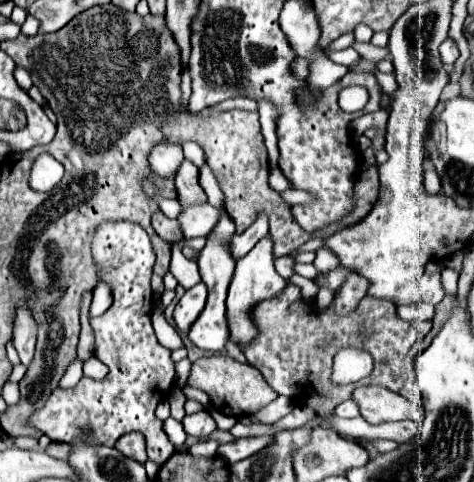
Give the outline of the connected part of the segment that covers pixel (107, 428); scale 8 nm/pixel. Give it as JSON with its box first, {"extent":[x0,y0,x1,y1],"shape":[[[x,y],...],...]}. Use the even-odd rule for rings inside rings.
{"extent":[30,221,176,465],"shape":[[[104,221],[94,235],[92,257],[100,270],[98,278],[107,282],[114,297],[112,307],[104,315],[90,319],[96,335],[94,355],[110,367],[110,373],[102,381],[82,377],[72,389],[56,389],[46,405],[30,417],[30,425],[52,441],[70,443],[88,435],[90,443],[108,447],[114,447],[124,433],[138,431],[146,437],[148,459],[162,465],[174,453],[174,445],[164,433],[162,421],[154,415],[154,409],[174,385],[176,373],[170,351],[158,343],[150,323],[150,311],[154,307],[150,282],[156,259],[150,237],[138,223]]]}

